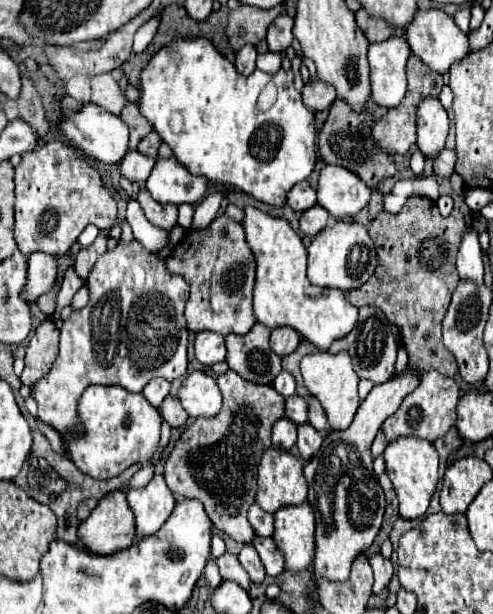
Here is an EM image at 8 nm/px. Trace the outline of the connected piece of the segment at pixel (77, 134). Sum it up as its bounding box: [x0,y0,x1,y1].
[60,102,128,164]

